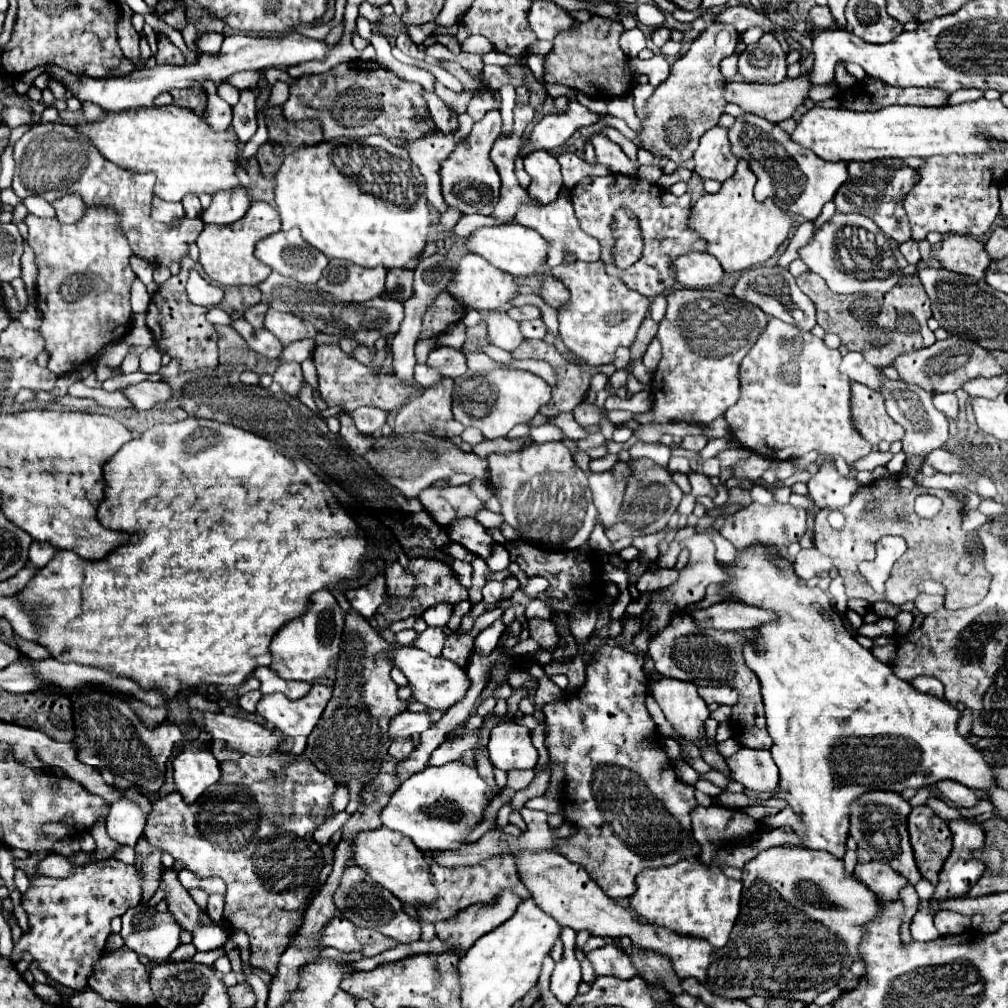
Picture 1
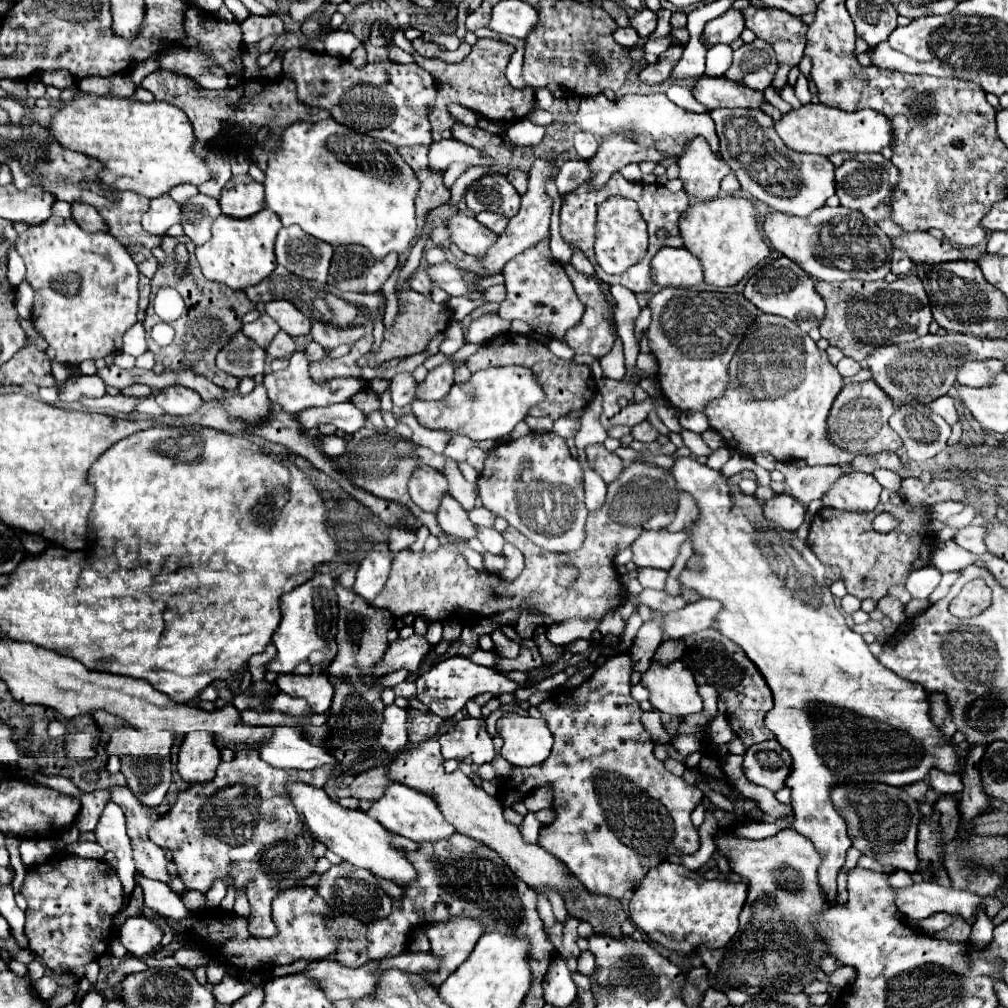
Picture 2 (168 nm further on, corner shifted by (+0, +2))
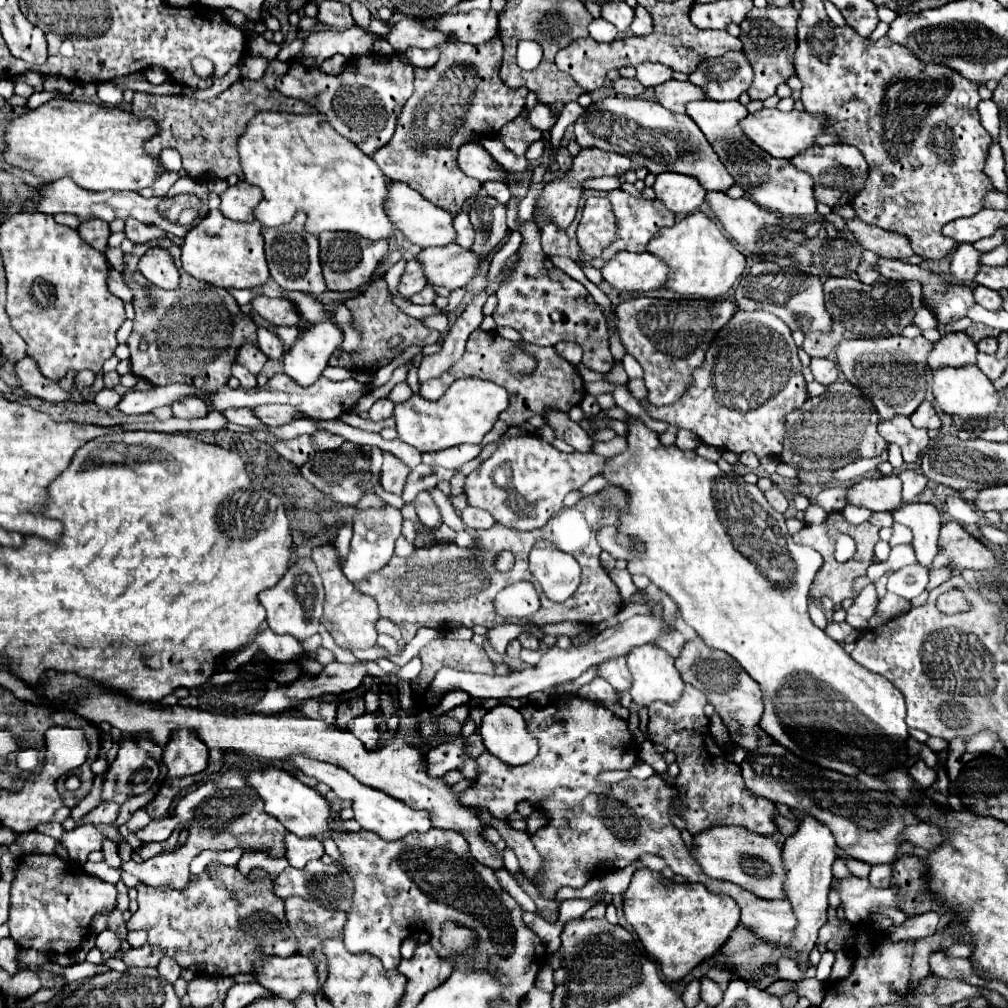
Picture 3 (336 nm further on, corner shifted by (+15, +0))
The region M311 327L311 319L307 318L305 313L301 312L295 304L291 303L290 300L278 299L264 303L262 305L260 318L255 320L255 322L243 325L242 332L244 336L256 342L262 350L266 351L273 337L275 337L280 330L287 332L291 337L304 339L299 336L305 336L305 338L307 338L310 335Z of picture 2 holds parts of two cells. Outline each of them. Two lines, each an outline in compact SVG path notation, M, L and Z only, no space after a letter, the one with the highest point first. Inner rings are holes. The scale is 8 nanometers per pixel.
M271 300L262 305L262 310L271 316L279 324L280 330L287 332L289 336L304 339L299 336L307 338L310 335L311 319L307 318L305 313L290 300Z
M261 310L258 320L243 325L242 329L243 335L253 340L253 342L256 342L264 351L267 350L273 337L275 337L279 331L279 324L263 310Z

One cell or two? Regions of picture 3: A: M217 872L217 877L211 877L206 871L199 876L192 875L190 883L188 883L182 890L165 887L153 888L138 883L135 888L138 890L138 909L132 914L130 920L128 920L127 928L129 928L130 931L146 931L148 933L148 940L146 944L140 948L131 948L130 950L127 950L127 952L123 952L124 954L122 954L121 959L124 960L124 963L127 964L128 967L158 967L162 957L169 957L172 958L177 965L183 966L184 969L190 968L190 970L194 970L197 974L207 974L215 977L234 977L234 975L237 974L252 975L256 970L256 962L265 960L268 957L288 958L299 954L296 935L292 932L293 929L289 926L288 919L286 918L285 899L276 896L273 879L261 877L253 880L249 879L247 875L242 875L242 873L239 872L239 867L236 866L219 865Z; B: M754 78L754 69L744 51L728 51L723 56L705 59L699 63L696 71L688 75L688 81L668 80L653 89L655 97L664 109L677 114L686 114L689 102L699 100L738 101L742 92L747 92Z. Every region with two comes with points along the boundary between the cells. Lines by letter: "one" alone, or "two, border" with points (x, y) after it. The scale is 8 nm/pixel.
A: one
B: two, border (688, 81), (699, 86), (707, 98)

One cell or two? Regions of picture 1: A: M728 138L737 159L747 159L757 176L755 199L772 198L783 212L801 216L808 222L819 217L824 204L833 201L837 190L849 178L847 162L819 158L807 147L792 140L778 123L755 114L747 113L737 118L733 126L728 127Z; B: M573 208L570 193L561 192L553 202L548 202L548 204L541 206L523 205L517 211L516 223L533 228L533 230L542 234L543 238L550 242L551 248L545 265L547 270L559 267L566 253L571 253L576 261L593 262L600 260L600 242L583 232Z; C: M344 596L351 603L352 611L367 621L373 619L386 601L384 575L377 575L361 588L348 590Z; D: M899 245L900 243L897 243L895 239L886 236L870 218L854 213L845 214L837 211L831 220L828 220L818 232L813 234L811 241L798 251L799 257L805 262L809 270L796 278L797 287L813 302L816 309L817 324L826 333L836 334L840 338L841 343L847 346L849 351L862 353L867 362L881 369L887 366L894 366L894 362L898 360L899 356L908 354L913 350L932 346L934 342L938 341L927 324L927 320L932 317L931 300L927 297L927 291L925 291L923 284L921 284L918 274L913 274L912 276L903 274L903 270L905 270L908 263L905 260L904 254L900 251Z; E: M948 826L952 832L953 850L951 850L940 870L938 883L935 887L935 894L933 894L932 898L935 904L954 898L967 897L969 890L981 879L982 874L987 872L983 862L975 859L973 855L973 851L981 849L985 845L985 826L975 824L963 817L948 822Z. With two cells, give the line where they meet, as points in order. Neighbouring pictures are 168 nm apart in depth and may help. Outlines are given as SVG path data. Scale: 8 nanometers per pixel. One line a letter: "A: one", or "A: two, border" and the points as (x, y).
A: one
B: one
C: one
D: two, border (809, 270), (814, 271), (837, 293), (886, 292), (904, 275)
E: one

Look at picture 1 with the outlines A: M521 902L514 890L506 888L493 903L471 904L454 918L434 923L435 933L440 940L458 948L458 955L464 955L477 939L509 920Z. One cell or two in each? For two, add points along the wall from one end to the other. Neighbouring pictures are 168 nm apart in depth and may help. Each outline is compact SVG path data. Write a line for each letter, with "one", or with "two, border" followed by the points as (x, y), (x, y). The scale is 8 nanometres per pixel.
A: one

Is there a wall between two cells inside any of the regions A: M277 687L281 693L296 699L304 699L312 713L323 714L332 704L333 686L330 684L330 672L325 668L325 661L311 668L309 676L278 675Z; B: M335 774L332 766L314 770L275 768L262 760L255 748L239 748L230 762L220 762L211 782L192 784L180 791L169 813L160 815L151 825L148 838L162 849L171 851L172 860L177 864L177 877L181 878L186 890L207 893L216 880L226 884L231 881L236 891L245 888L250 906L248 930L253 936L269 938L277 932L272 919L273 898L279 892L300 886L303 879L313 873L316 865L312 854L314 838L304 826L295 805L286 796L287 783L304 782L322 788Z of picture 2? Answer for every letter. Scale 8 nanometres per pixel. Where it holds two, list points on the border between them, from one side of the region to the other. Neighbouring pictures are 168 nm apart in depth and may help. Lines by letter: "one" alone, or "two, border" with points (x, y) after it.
A: one
B: one

